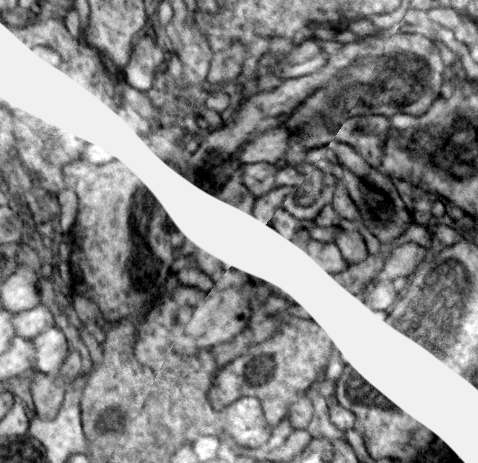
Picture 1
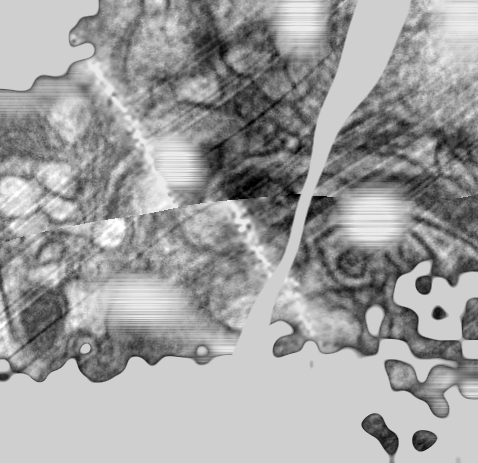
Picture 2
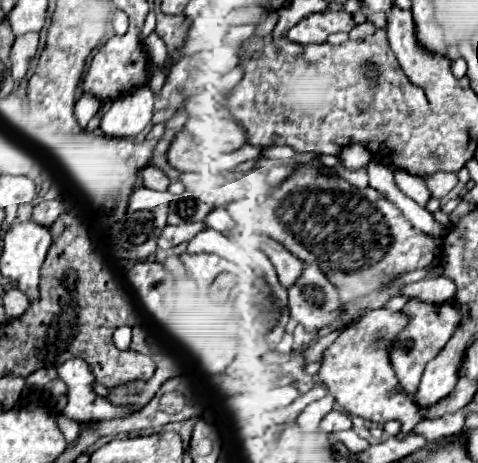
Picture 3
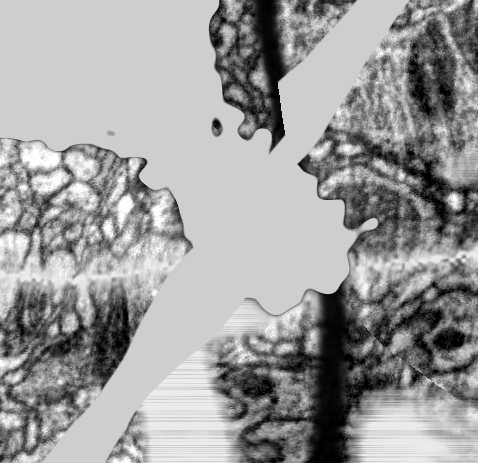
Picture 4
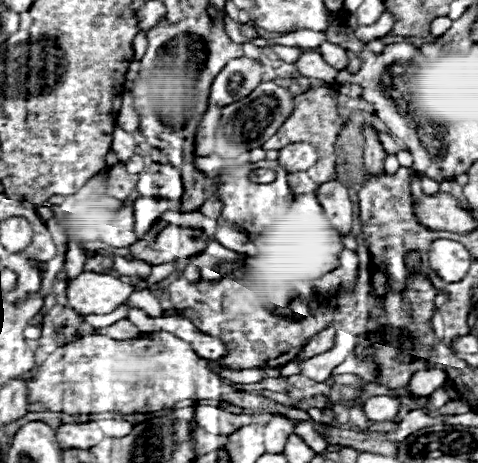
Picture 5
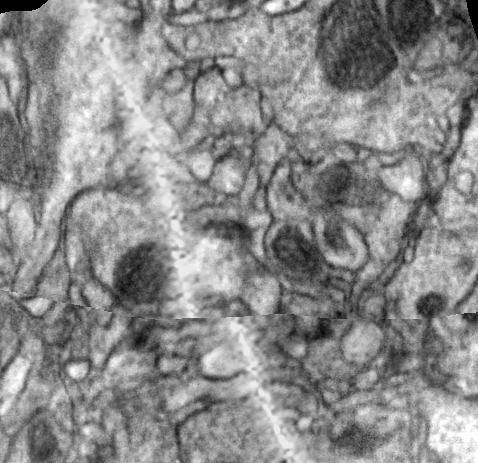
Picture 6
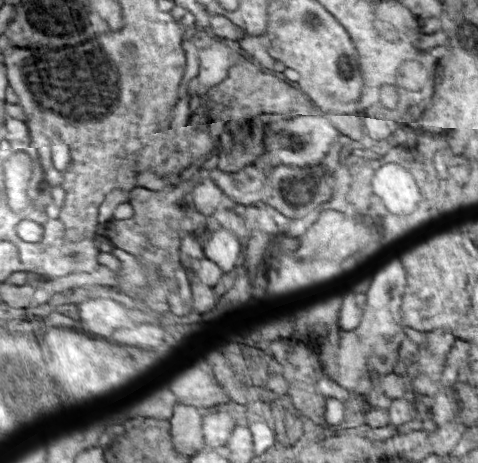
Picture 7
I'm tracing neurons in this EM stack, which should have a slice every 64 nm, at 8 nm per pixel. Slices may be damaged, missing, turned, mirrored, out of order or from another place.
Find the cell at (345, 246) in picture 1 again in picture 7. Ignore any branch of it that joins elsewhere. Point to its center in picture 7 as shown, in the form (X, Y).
(332, 234)

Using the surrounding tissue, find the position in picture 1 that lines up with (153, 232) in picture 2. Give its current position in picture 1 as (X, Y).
(82, 326)

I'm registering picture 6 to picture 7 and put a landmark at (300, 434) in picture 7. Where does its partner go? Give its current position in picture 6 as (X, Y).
(48, 341)

